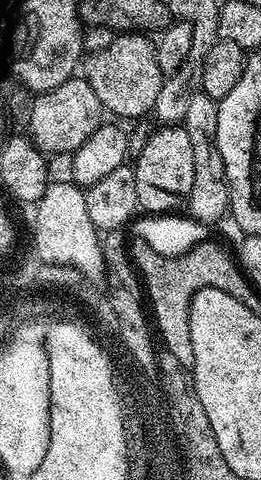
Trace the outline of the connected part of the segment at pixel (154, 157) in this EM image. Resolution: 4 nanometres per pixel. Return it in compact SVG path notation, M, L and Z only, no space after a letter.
M165 124L153 131L142 153L134 160L134 170L137 203L145 214L179 210L194 187L194 150L183 124Z

